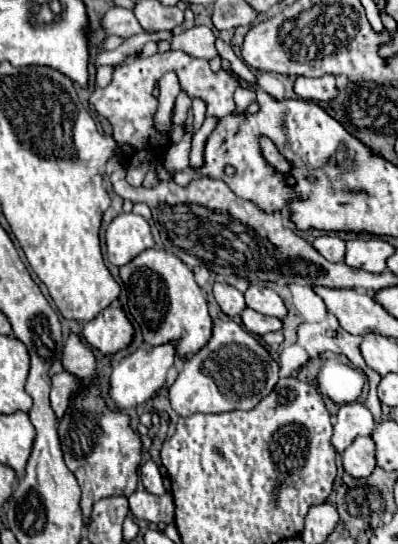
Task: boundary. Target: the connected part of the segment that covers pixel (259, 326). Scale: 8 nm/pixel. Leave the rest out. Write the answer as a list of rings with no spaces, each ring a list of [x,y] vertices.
[[[244,309],[242,311],[242,325],[252,333],[252,335],[264,335],[270,331],[280,331],[282,329],[282,321],[276,317],[268,317],[262,315],[254,309]]]

